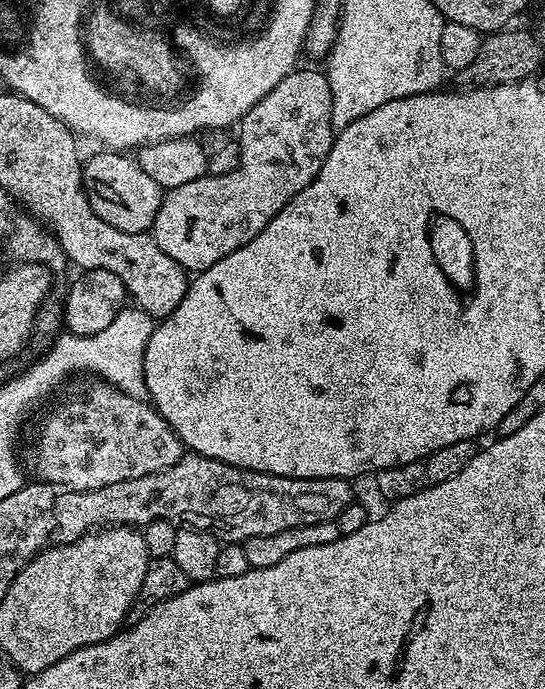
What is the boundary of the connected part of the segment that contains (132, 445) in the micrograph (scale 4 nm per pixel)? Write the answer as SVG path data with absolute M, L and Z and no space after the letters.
M84 378L76 392L64 396L48 412L40 437L36 440L36 472L41 481L66 488L69 492L89 492L102 486L114 486L114 482L130 482L130 478L142 478L142 474L154 474L163 468L174 466L186 449L174 431L151 403L134 398L114 385L99 378Z

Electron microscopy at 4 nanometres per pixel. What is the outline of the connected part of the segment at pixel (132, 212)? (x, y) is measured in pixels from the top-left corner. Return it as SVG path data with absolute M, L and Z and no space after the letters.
M120 150L103 151L82 164L82 183L94 214L98 214L102 222L110 222L114 230L148 232L164 201L165 189L160 188L131 155Z

